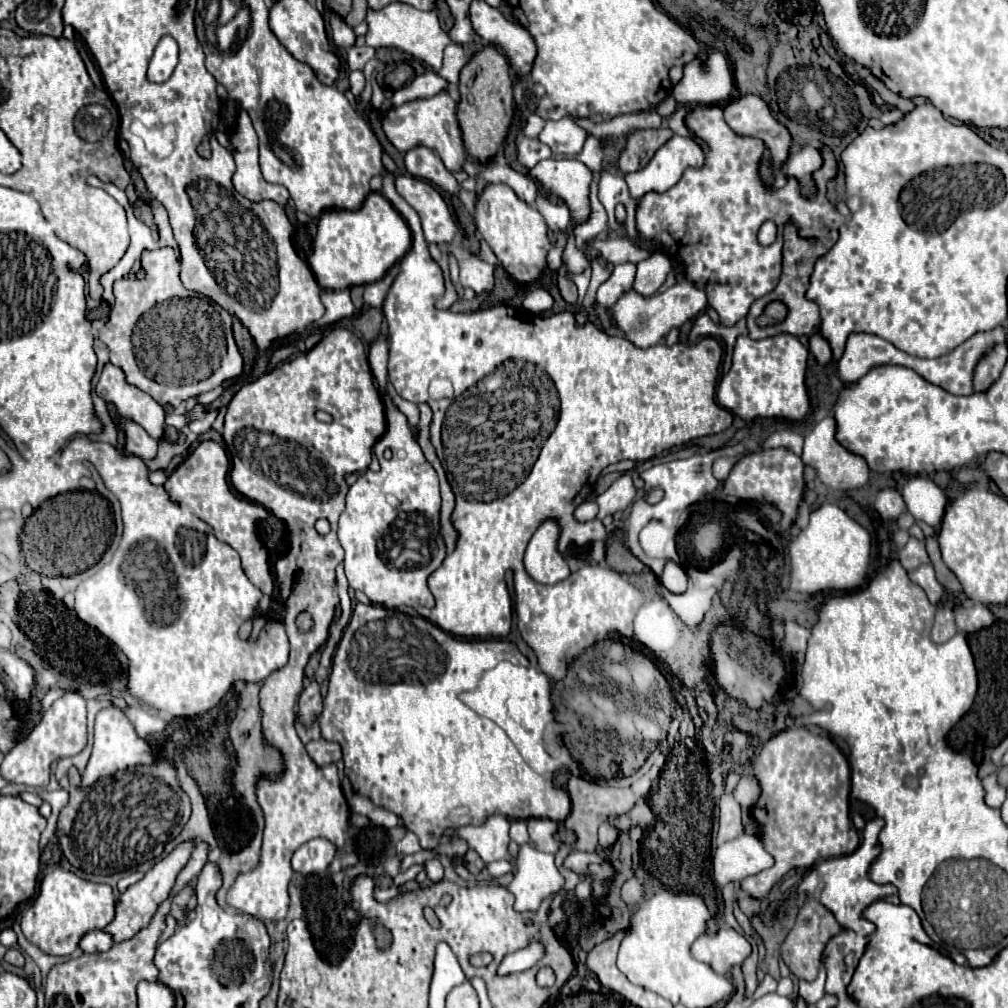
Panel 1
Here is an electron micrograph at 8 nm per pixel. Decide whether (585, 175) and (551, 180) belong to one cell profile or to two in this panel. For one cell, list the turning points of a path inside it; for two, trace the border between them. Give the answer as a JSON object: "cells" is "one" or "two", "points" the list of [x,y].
{"cells":"one","points":[[573,188]]}

